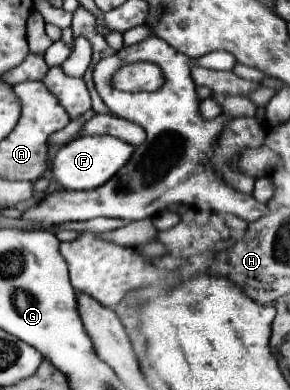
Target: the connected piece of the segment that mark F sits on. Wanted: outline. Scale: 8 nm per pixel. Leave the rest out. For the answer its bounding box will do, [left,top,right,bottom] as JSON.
[52,135,134,191]

